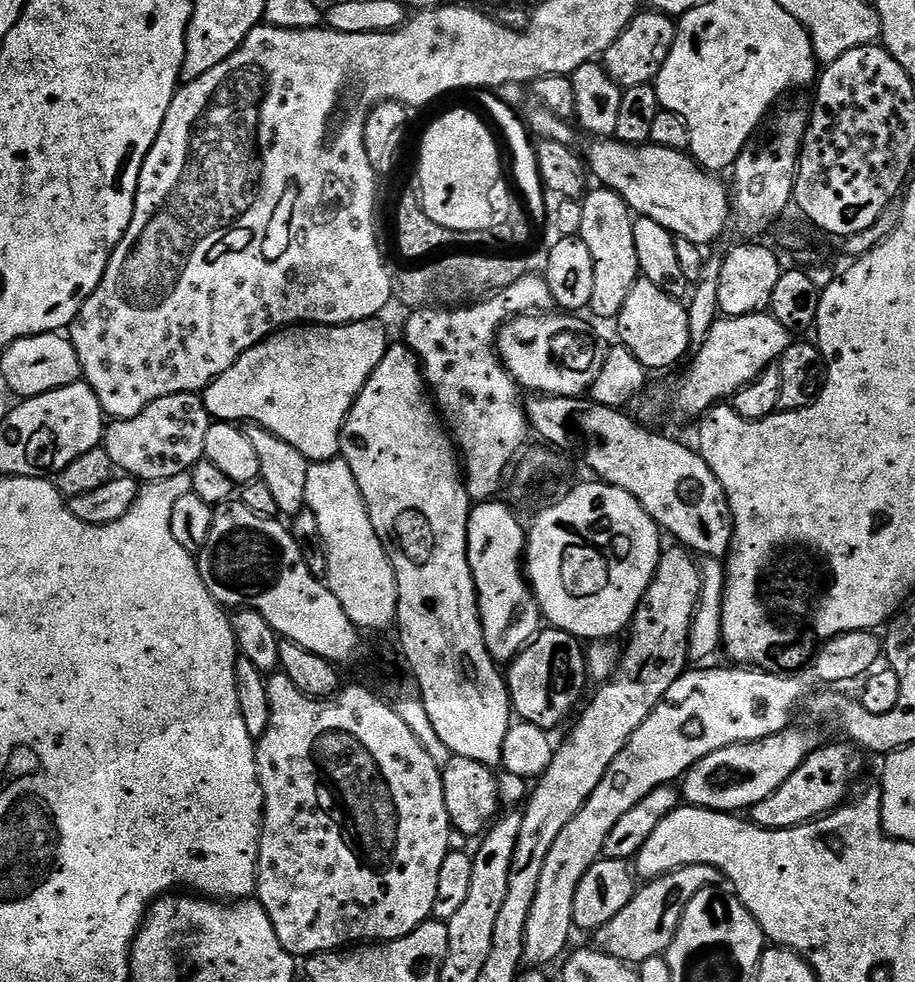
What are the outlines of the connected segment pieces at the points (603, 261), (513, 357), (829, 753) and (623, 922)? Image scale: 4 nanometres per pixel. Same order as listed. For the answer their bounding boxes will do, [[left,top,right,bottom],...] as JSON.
[[578,187,641,321],[496,314,608,396],[750,743,866,832],[591,864,721,966]]

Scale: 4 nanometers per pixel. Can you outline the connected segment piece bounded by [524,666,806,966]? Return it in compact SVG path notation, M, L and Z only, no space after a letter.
M712 666L697 667L700 668L697 672L684 671L678 682L666 690L650 718L634 730L622 754L614 758L610 770L598 782L598 790L590 794L582 810L574 814L570 826L550 846L550 854L546 854L546 863L542 865L542 878L538 878L538 894L534 894L534 906L530 906L530 918L526 918L524 958L529 965L544 966L540 964L548 964L561 955L560 960L569 951L578 882L603 857L606 838L622 814L634 810L646 794L663 784L675 785L706 754L786 730L793 723L796 707L805 703L804 684L799 675L777 674L751 666L708 667Z

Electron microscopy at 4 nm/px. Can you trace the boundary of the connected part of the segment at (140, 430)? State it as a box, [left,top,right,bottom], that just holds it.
[102,392,214,482]

